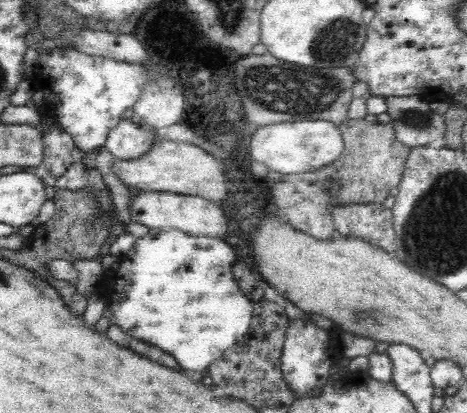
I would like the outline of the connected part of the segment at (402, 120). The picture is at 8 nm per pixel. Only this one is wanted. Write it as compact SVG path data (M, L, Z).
M418 96L384 97L398 141L411 149L441 143L446 131L445 118L432 111Z

